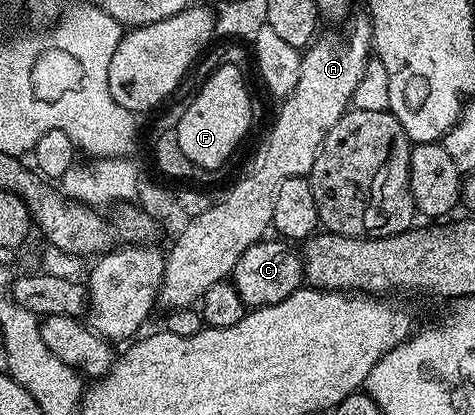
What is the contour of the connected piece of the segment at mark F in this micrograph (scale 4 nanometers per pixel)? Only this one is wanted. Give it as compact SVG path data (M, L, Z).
M221 64L201 84L193 101L181 112L175 121L179 147L195 166L206 170L218 170L233 156L241 139L253 124L253 100L245 85L245 76L233 64Z

